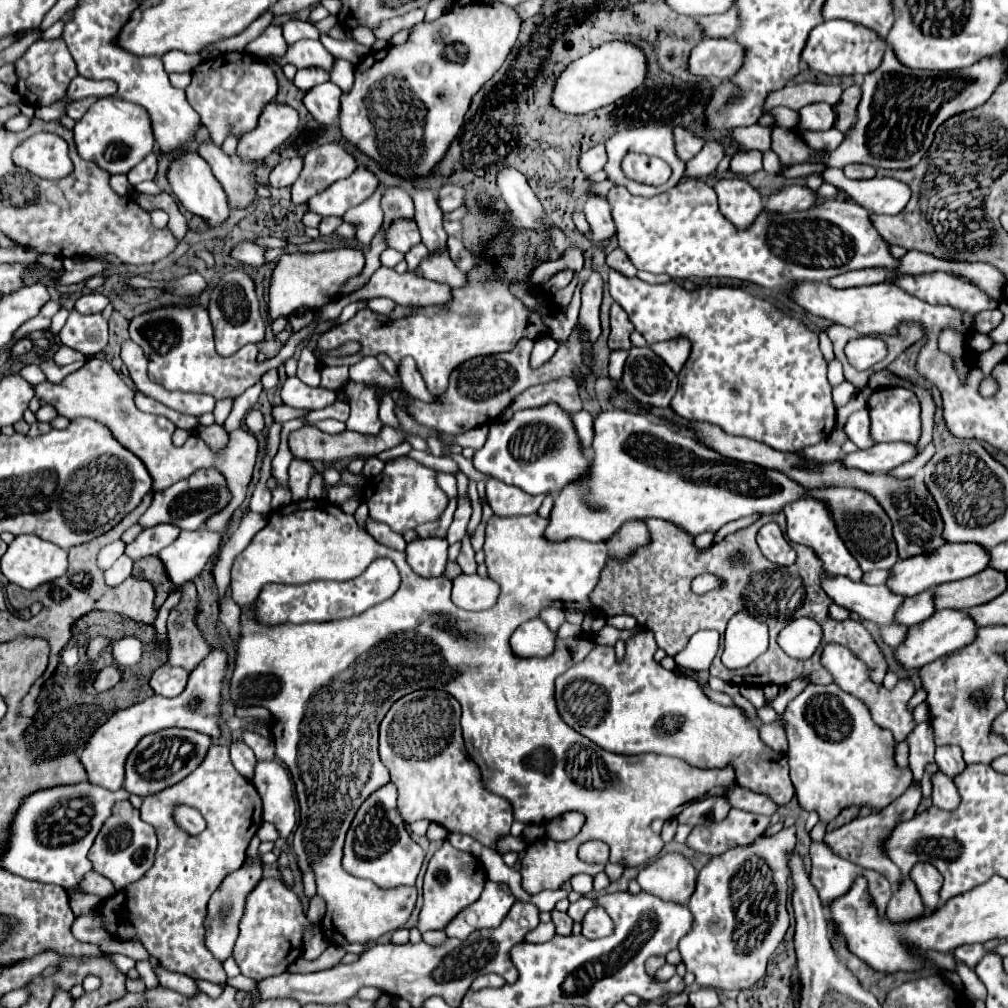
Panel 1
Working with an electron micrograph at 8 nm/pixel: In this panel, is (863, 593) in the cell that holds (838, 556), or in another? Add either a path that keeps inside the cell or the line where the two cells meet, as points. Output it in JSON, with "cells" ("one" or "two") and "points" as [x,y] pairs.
{"cells":"two","points":[[822,573],[825,573],[826,575],[832,577],[844,576],[850,578],[853,582],[863,581]]}

